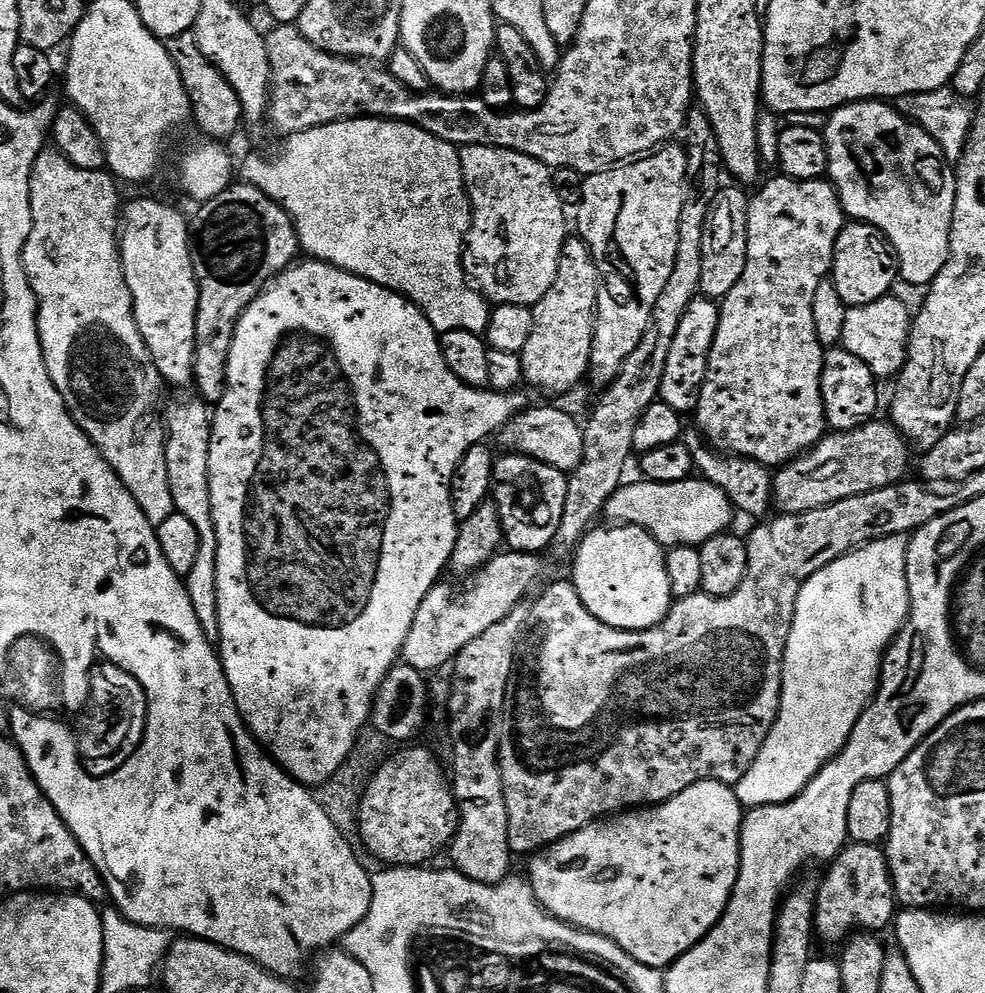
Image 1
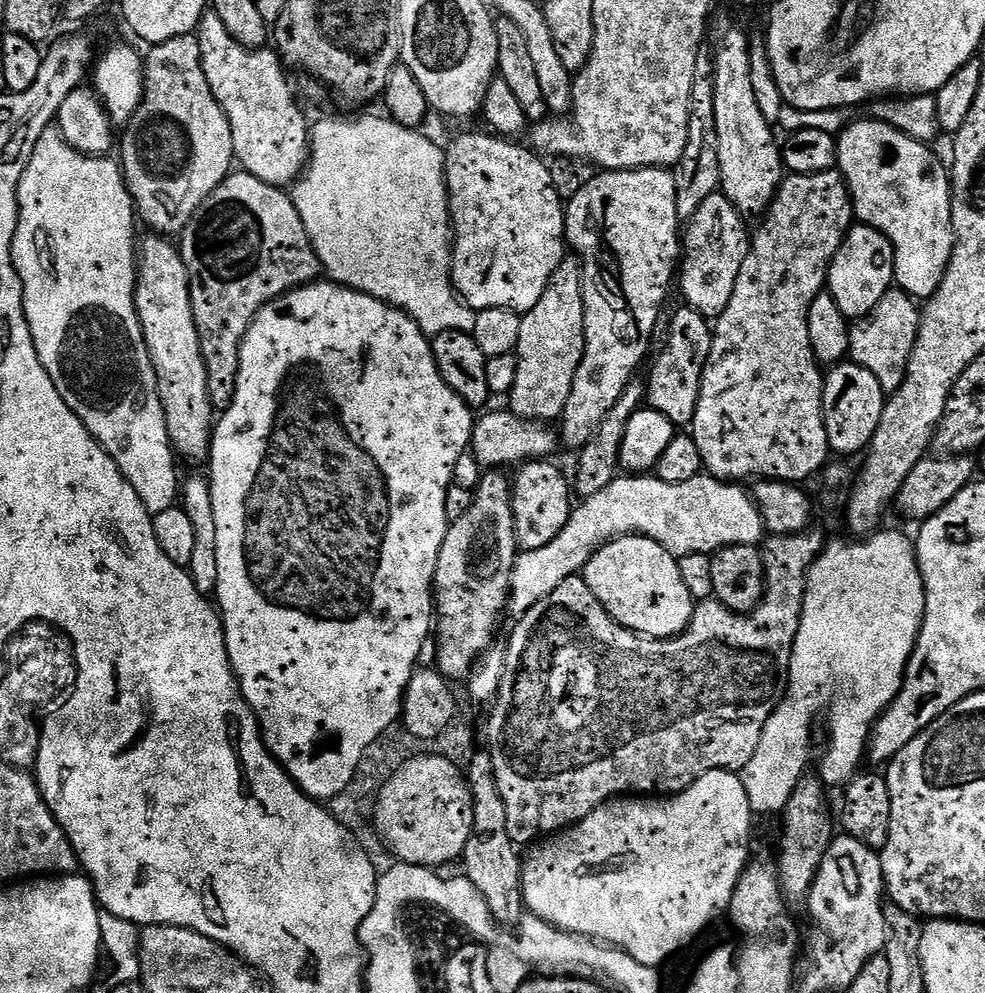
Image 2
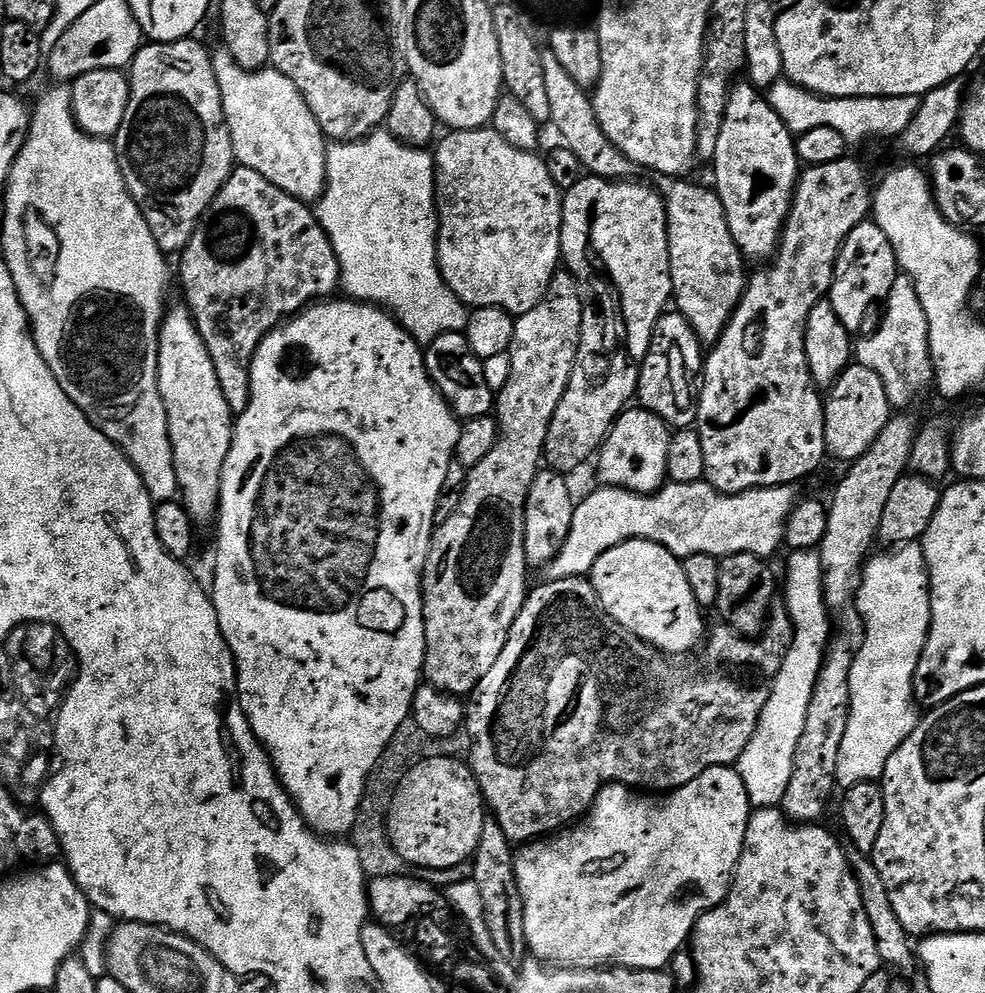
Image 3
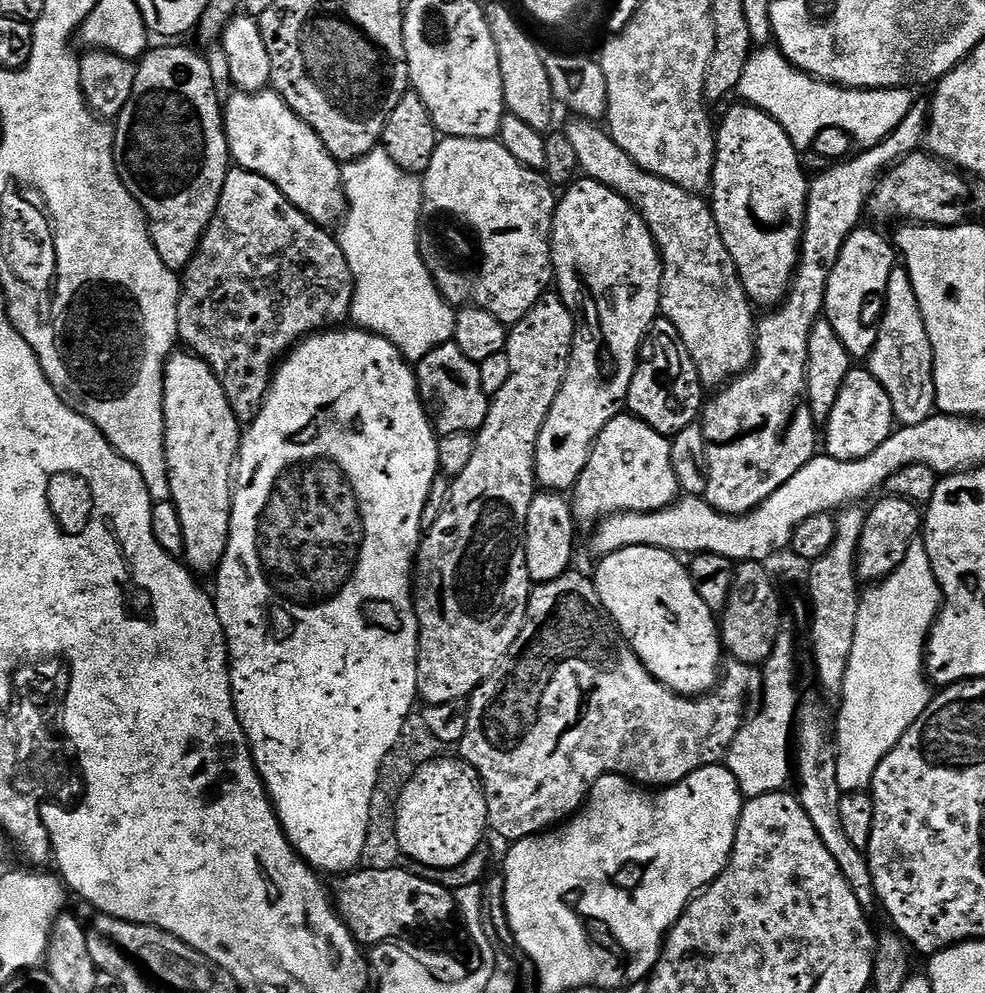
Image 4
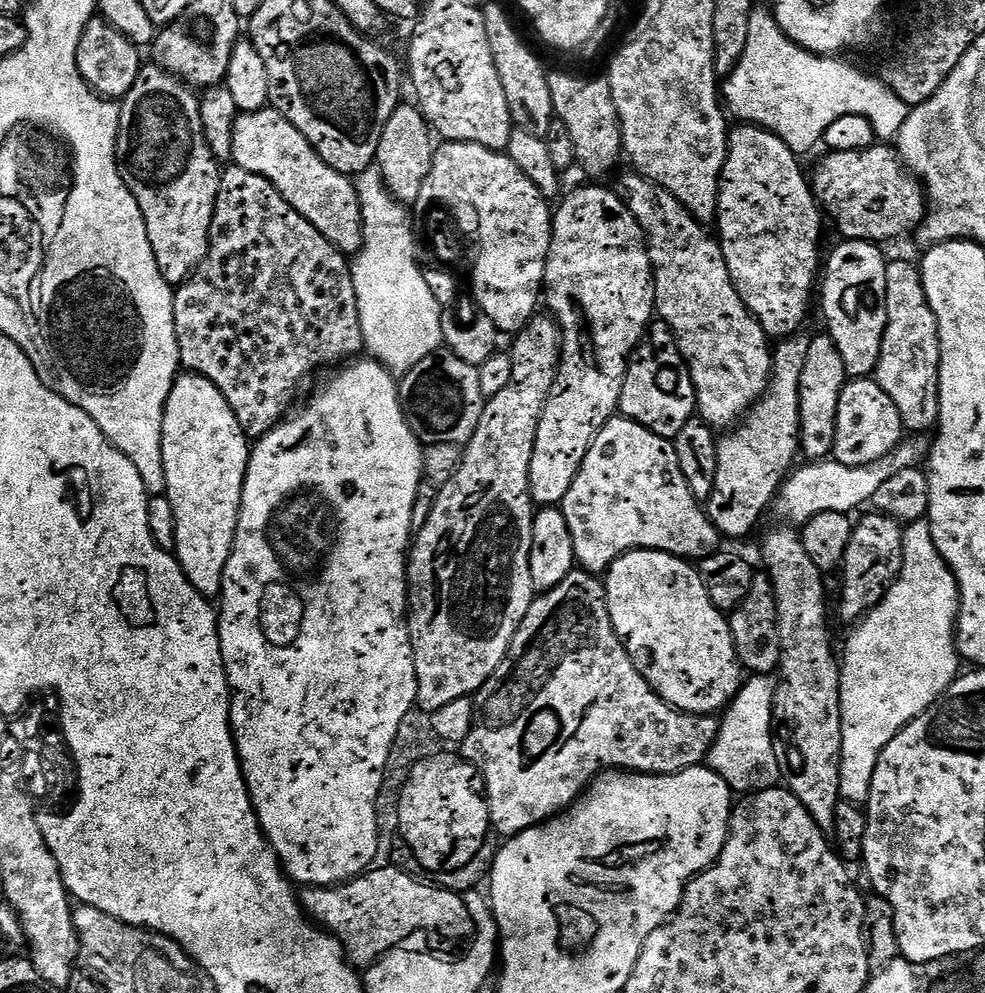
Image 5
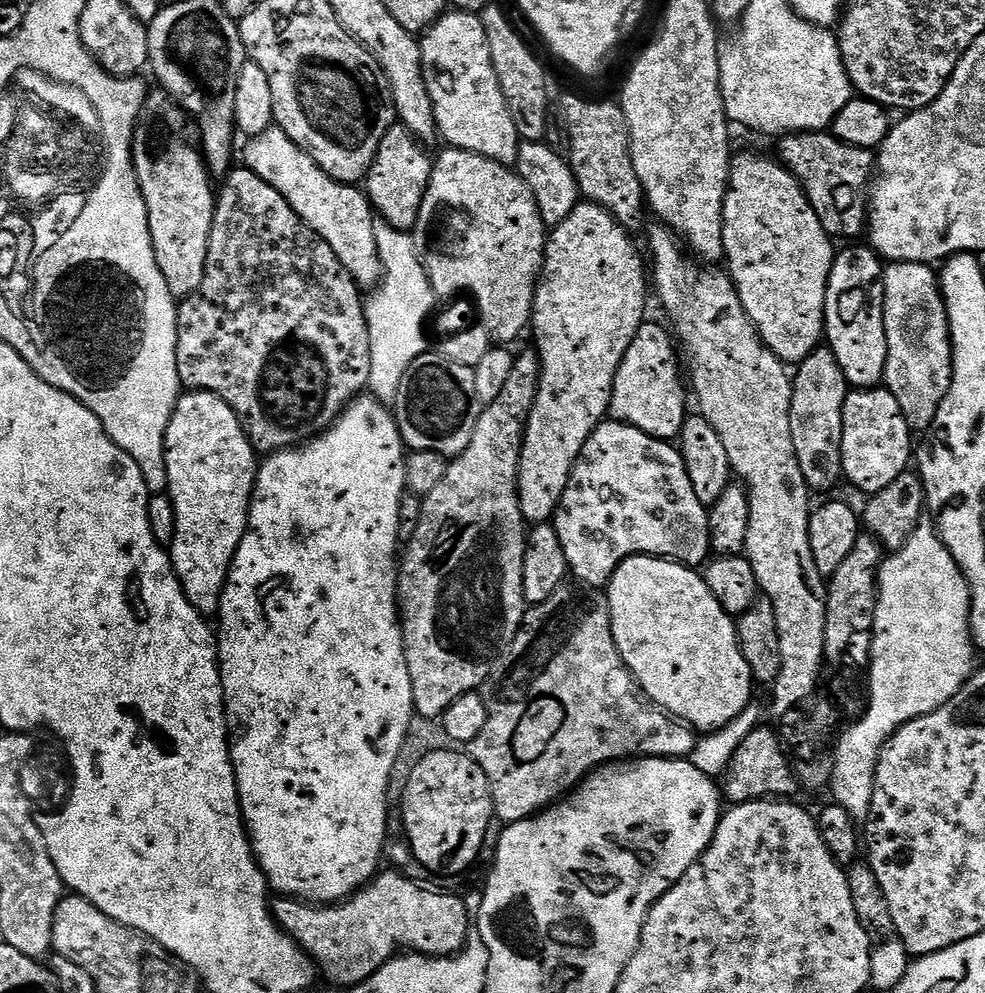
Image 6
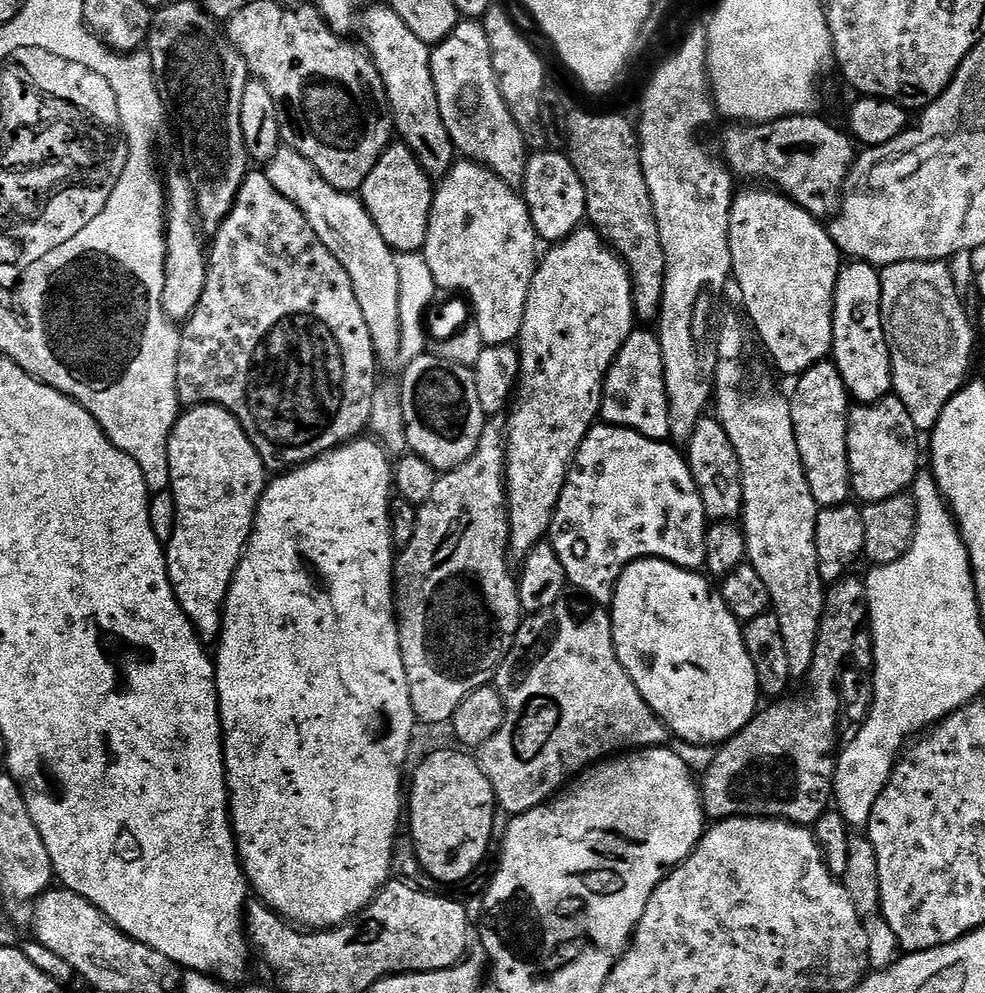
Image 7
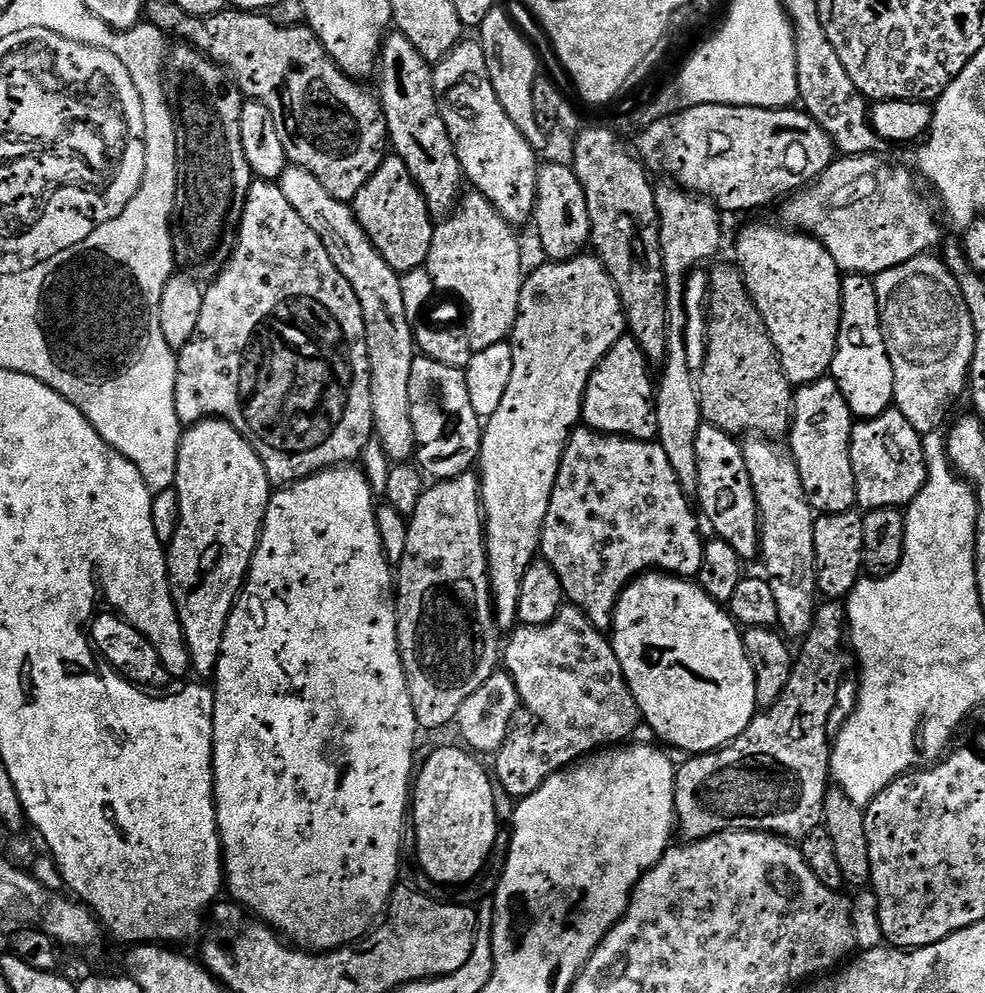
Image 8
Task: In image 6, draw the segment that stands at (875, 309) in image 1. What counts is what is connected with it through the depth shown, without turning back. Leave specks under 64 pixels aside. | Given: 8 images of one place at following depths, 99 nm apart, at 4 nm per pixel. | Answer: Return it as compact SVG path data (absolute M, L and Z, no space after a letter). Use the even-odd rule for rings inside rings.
M892 262L885 267L884 325L888 357L882 381L883 387L887 388L890 394L894 394L894 398L898 398L898 406L902 406L902 414L908 425L912 427L913 433L923 434L934 422L934 414L938 414L938 406L942 406L942 398L946 398L946 390L950 390L952 381L952 335L948 325L944 295L940 293L938 272L933 265Z

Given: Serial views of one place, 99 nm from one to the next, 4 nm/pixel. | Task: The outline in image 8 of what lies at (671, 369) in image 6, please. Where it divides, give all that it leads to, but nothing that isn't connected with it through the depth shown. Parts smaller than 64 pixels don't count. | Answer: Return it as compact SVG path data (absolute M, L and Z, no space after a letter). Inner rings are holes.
M625 334L607 354L598 362L598 366L590 374L586 394L584 395L584 411L582 420L594 432L603 432L610 436L623 436L630 440L656 440L656 421L654 419L654 376L651 376L648 359L644 357L642 346L630 335Z

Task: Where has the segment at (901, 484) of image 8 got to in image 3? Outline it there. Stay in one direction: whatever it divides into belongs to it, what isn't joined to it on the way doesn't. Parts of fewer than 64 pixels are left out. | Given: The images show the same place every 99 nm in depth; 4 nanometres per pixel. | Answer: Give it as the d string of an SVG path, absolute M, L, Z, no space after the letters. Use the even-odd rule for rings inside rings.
M853 363L847 368L832 387L827 389L824 400L824 446L829 457L851 462L857 460L878 438L888 421L892 419L894 409L886 398L886 386L874 370Z

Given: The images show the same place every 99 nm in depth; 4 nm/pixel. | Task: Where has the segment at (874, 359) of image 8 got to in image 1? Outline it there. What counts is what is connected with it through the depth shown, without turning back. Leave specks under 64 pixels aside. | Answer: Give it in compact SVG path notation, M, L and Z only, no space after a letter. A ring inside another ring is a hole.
M848 222L840 232L836 253L832 259L830 278L838 290L838 298L849 308L866 306L878 298L889 295L898 284L900 261L892 244L872 224Z

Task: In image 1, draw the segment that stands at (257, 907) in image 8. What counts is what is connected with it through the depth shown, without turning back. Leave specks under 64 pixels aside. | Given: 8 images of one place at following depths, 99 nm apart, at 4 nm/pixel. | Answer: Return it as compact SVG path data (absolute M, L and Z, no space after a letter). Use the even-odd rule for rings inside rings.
M304 258L287 268L285 272L278 273L269 284L264 285L264 290L254 302L242 314L242 318L236 324L236 333L232 338L232 345L228 351L228 389L220 399L218 407L212 417L212 441L210 442L210 498L212 499L213 524L217 532L217 617L220 620L220 633L218 637L218 655L224 661L224 671L228 674L228 681L233 684L236 694L236 704L240 707L244 721L250 725L252 735L260 741L261 745L270 753L273 760L288 773L289 776L299 780L305 786L319 786L344 767L358 741L361 739L364 727L369 727L374 711L374 705L379 697L380 688L384 685L384 680L388 677L388 672L396 667L404 651L404 644L408 641L408 636L412 632L412 627L418 614L418 606L422 606L422 600L426 594L441 579L440 576L449 567L454 546L456 545L456 534L458 531L458 521L452 503L450 502L450 482L458 462L470 450L470 446L485 443L488 435L499 433L502 425L518 412L523 412L526 407L523 391L515 392L494 392L482 388L471 388L464 384L446 366L446 358L440 349L440 336L430 326L426 314L418 310L405 296L399 296L394 290L378 286L361 276L350 274L346 270L336 268L324 260L315 258Z

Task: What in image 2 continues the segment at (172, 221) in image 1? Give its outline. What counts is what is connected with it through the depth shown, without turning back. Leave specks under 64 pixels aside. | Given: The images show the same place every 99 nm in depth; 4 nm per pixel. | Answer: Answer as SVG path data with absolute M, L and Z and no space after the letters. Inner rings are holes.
M148 234L145 240L143 237L138 248L137 308L140 314L140 325L144 331L144 341L148 347L150 358L156 367L158 390L162 398L162 410L166 414L168 438L175 455L181 461L207 461L212 451L212 436L214 433L212 395L208 389L206 362L202 358L202 346L198 342L198 330L194 322L192 283L188 280L188 271L184 265L184 259L180 257L180 249L175 243L172 243L171 239L160 234Z

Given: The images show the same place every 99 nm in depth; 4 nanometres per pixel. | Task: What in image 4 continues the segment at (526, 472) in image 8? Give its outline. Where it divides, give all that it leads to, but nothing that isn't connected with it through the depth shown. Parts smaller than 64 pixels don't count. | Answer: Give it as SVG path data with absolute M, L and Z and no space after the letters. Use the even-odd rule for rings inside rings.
M580 178L565 191L565 196L559 197L556 206L556 215L552 217L552 271L554 284L557 289L572 288L570 295L570 307L577 319L576 333L572 343L572 357L568 363L568 373L562 382L562 390L558 390L558 398L554 398L554 406L550 406L550 414L546 414L546 422L542 426L542 434L538 434L538 446L536 447L536 482L541 489L551 490L561 494L575 489L576 480L582 474L586 462L592 453L592 443L598 438L598 434L612 421L614 417L625 407L630 390L630 382L634 378L636 361L640 358L640 345L648 334L648 328L660 312L660 288L662 286L662 274L664 273L664 261L660 258L660 249L656 247L656 240L652 236L648 224L640 216L635 204L631 204L626 198L619 196L614 190L602 186L597 180Z

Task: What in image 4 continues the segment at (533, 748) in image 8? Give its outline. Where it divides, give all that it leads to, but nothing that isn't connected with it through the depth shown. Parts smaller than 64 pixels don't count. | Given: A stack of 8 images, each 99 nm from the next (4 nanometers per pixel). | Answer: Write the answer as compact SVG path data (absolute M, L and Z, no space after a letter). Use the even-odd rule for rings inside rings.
M576 570L569 571L563 576L554 578L545 584L533 587L531 596L528 597L528 613L524 619L522 630L518 638L514 638L514 646L504 656L504 660L472 691L467 701L468 721L466 722L466 734L458 745L459 755L479 774L484 785L484 797L488 807L488 827L494 833L497 832L507 842L525 840L528 836L534 836L538 832L551 829L561 822L567 821L583 809L588 793L592 791L594 782L603 776L626 776L629 780L647 786L652 790L669 788L671 784L682 782L694 770L705 768L711 764L719 764L728 755L728 747L734 742L740 725L746 719L744 712L744 684L740 680L725 679L723 683L704 693L702 696L682 696L672 688L667 688L661 680L656 680L648 673L646 666L634 654L624 636L616 627L611 616L602 606L602 598L598 598L598 590L591 579L579 576Z

